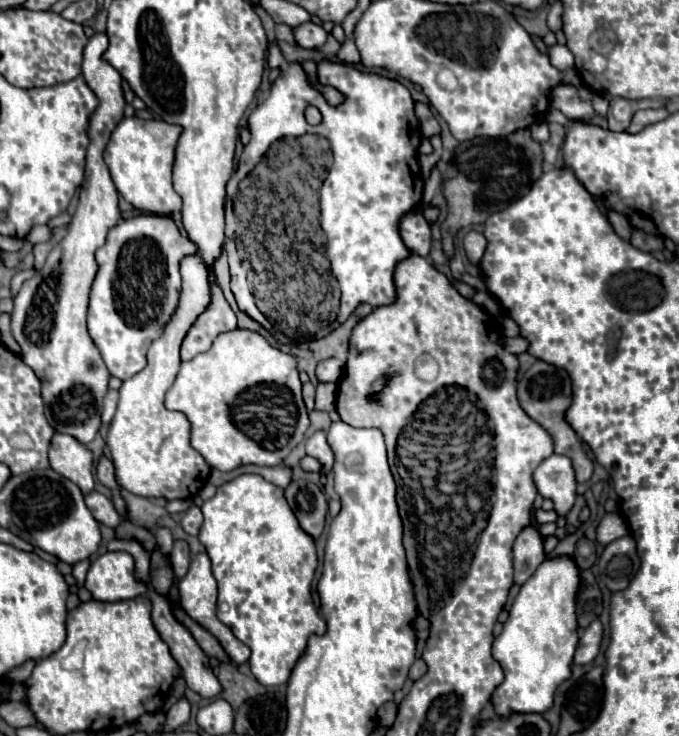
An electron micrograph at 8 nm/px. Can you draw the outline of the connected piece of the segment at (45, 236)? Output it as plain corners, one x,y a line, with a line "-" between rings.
38,225
38,227
34,227
30,233
28,233
28,241
32,241
32,243
44,243
44,241
48,241
52,237
52,231
50,231
50,227
46,227
46,225

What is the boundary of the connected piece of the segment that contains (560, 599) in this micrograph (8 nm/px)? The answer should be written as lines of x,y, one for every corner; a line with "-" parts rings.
560,555
546,559
536,573
520,587
518,597
512,603
510,617
504,623
500,637
492,645
492,657
504,671
504,683
494,691
492,703
498,715
516,713
542,713
552,707
556,687
570,677
570,663
578,645
578,623
576,623
576,595
580,589
580,569
572,557

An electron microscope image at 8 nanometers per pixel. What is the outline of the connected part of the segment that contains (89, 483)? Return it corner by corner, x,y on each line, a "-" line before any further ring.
56,433
50,443
48,459
50,467
62,477
76,483
84,495
88,495
94,489
92,453
84,445
80,445
74,437

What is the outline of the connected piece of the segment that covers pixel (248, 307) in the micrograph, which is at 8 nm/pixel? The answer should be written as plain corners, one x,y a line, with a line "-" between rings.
230,227
226,229
224,249
226,249
226,253
228,253
228,261
230,261
232,293
234,293
234,297
236,297
236,303
238,303
240,311
244,311
248,317
252,317
254,321
258,321
266,331
276,333
274,325
268,325
268,319
260,313
260,309
258,309
256,303
254,303
254,295
252,295
252,291
250,291
250,285
248,285
248,279
246,279
246,271
244,271
244,267
242,267
242,261
240,261
238,251
236,251
234,237
232,237
232,229
230,229

